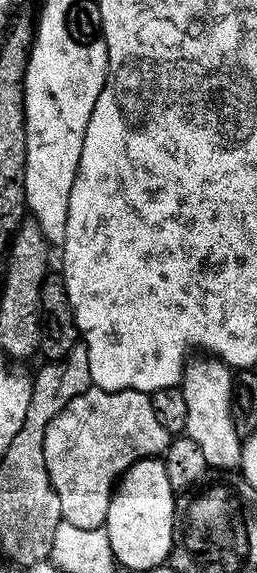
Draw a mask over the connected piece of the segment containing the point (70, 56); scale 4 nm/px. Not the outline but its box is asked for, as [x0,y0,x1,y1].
[23,16,107,246]

